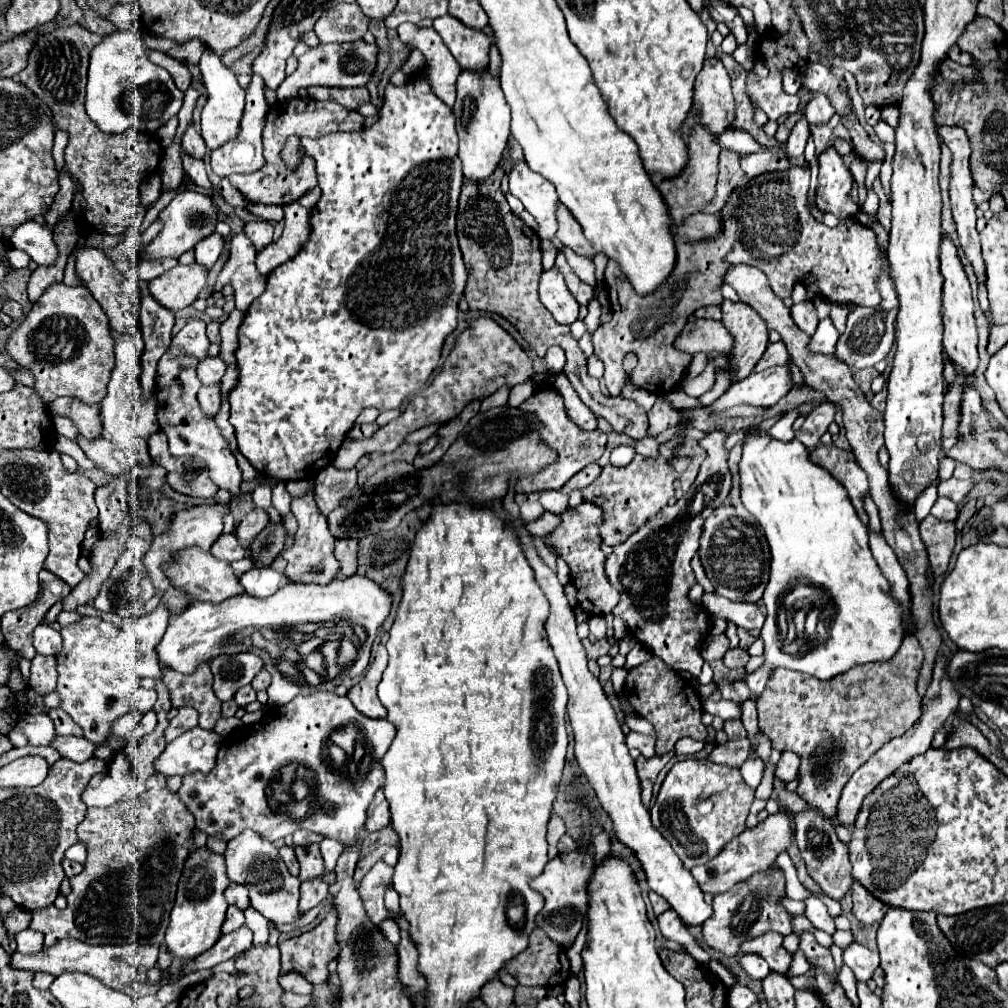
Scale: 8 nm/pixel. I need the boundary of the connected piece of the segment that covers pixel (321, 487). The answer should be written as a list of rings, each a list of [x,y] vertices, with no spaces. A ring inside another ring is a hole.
[[[332,464],[322,468],[314,478],[314,502],[318,510],[328,516],[338,508],[342,496],[346,496],[356,486],[356,470],[338,470]]]

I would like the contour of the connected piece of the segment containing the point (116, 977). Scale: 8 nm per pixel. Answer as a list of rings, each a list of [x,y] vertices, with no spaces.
[[[60,940],[58,944],[50,946],[50,948],[42,948],[36,954],[20,954],[14,952],[12,954],[12,968],[18,970],[28,970],[28,972],[48,972],[48,974],[62,974],[62,972],[84,972],[88,976],[98,978],[102,984],[114,988],[114,990],[122,990],[128,992],[130,996],[146,996],[146,994],[154,994],[158,992],[158,988],[150,988],[146,986],[146,972],[150,968],[156,966],[158,960],[158,950],[156,946],[140,946],[140,944],[118,944],[118,946],[92,946],[80,940]]]

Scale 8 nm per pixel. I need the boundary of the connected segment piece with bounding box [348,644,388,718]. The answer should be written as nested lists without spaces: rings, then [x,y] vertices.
[[[380,644],[376,650],[376,658],[366,670],[364,678],[348,690],[348,698],[352,700],[356,710],[368,718],[386,718],[386,708],[382,708],[382,702],[376,696],[376,686],[386,670],[386,664],[388,664],[388,652],[384,644]]]

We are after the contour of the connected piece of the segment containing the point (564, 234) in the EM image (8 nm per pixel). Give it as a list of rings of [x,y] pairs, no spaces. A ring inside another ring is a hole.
[[[564,206],[558,208],[558,240],[584,258],[594,258],[598,254],[582,234],[578,220]]]

